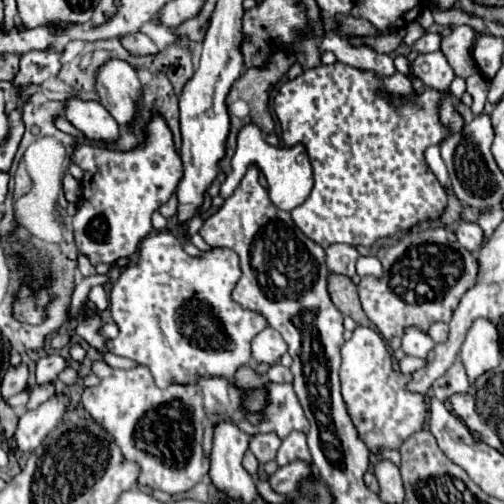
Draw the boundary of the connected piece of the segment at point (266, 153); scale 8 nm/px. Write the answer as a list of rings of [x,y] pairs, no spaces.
[[[246,124],[240,134],[238,134],[238,146],[236,146],[236,152],[232,156],[232,172],[226,176],[222,188],[220,188],[220,196],[222,198],[230,198],[232,192],[236,190],[236,186],[240,184],[242,176],[246,174],[246,168],[250,164],[256,164],[262,174],[266,176],[268,180],[268,196],[272,200],[272,204],[280,210],[294,210],[296,206],[300,206],[312,186],[314,186],[314,180],[312,180],[312,168],[310,168],[310,160],[308,160],[308,154],[306,154],[306,148],[304,144],[296,144],[296,146],[290,146],[290,148],[284,148],[284,146],[270,146],[264,138],[264,132],[254,124]]]

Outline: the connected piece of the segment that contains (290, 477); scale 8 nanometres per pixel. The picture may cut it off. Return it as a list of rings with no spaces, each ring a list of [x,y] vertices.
[[[292,462],[270,476],[270,486],[278,494],[292,494],[298,488],[298,478],[306,474],[312,474],[312,466],[306,466],[306,462]]]

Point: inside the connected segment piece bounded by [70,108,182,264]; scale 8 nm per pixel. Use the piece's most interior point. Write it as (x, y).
(122, 189)

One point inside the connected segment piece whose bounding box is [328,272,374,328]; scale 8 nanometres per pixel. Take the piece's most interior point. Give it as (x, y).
(342, 291)

